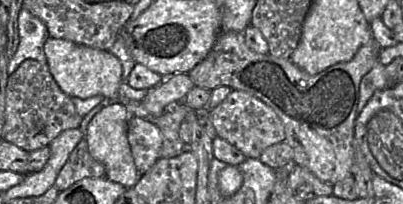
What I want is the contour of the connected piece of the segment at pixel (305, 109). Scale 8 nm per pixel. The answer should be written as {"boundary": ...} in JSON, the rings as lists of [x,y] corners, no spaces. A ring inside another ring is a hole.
{"boundary":[[[221,32],[209,54],[188,74],[195,86],[208,90],[230,87],[241,90],[263,101],[274,110],[285,128],[285,142],[293,151],[293,163],[308,169],[319,180],[335,185],[352,175],[354,128],[358,117],[360,82],[376,62],[382,47],[371,38],[360,47],[354,57],[311,75],[295,65],[290,58],[274,57],[252,51],[245,42],[244,32]]]}

